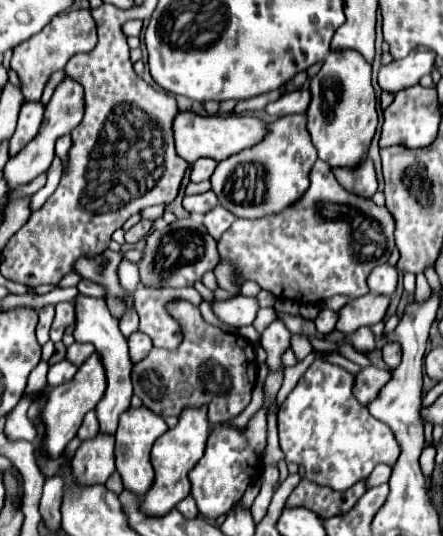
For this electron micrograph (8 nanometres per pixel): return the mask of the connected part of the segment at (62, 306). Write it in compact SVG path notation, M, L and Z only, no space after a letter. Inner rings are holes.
M58 303L56 305L56 317L54 317L54 323L52 323L52 329L50 329L50 339L54 343L62 341L62 335L64 331L74 323L74 307L70 303Z

